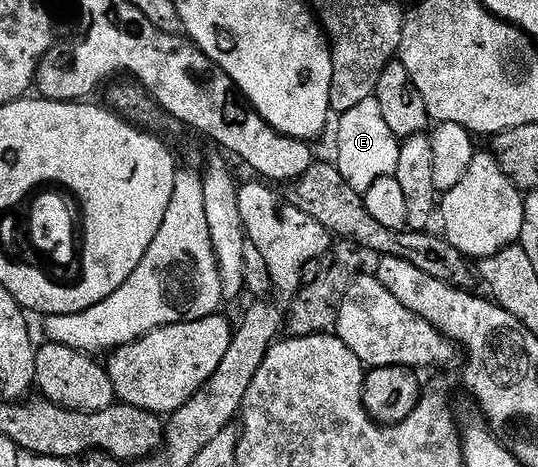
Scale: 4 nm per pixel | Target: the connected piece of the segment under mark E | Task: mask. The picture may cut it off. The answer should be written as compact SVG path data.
M376 97L367 101L359 101L355 109L340 112L337 123L337 159L335 165L339 173L343 173L343 181L351 185L351 189L364 193L388 175L396 176L399 165L399 149L402 140L391 133L387 120L383 118L383 109L379 109Z

